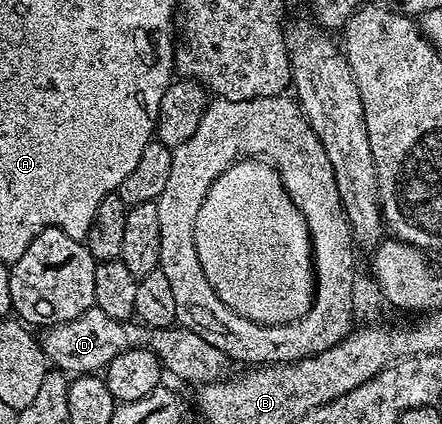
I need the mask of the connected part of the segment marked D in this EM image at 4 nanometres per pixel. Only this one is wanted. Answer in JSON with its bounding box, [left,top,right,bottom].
[42,309,230,387]

